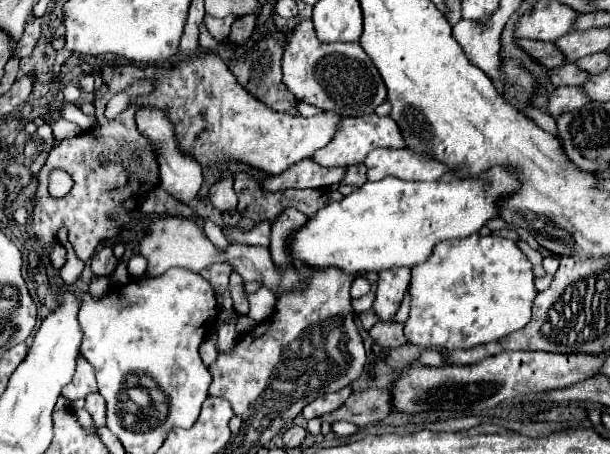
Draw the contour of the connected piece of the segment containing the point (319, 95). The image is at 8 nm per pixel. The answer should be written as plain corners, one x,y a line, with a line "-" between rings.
299,19
289,31
283,47
283,83
297,101
309,103
341,117
361,117
373,113
387,97
385,83
373,65
373,59
359,43
321,43
315,35
311,19

